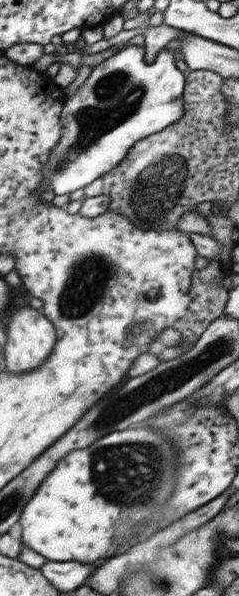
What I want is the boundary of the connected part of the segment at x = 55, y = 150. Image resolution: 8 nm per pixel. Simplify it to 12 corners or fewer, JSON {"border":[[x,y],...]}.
{"border":[[123,44],[63,102],[40,184],[58,196],[184,114],[166,45]]}

